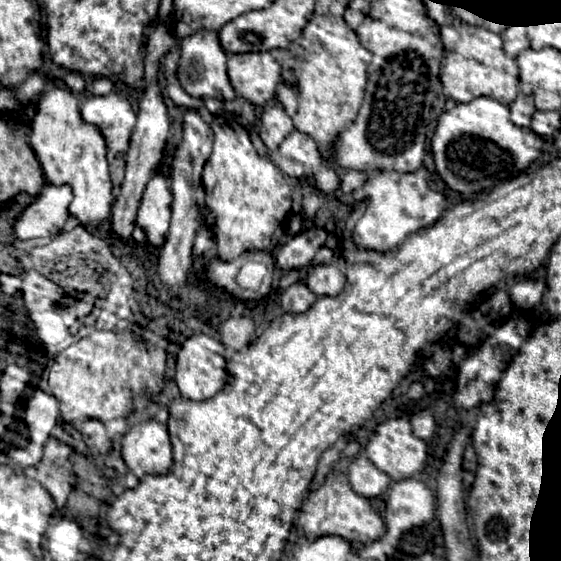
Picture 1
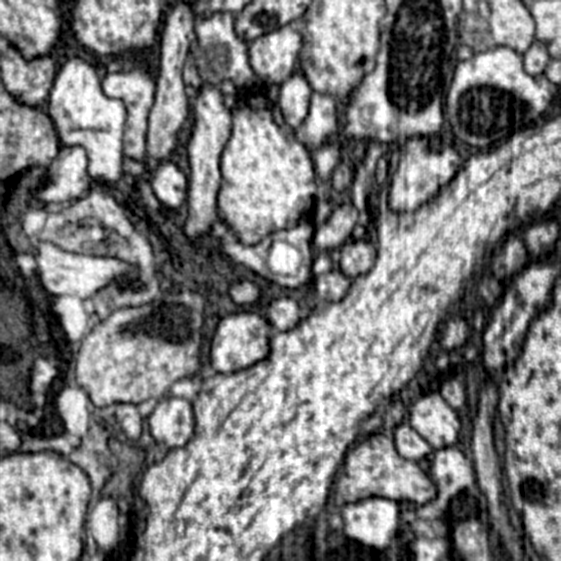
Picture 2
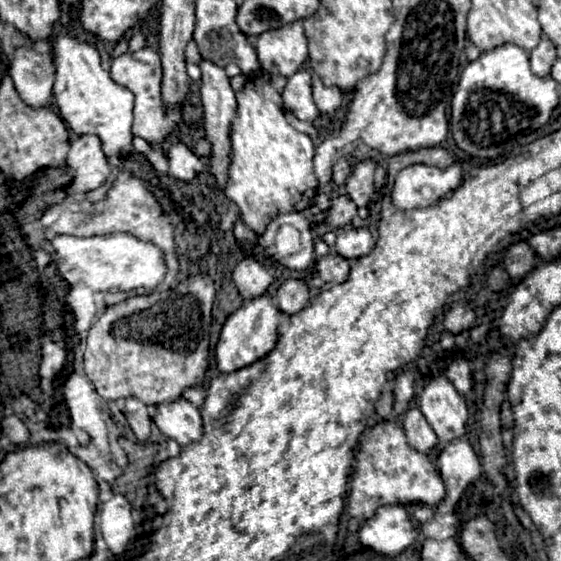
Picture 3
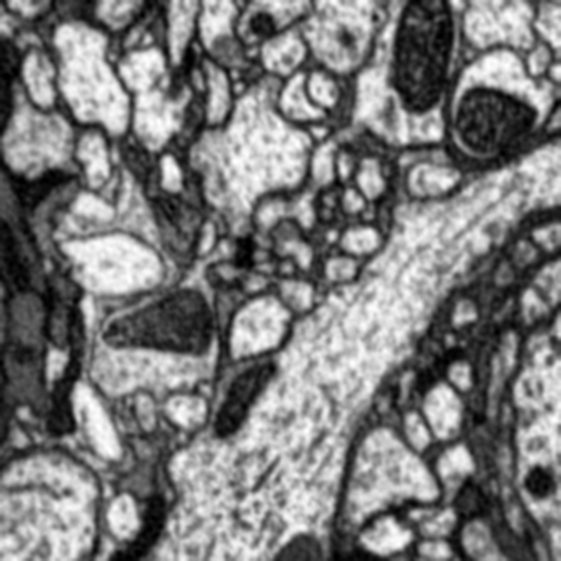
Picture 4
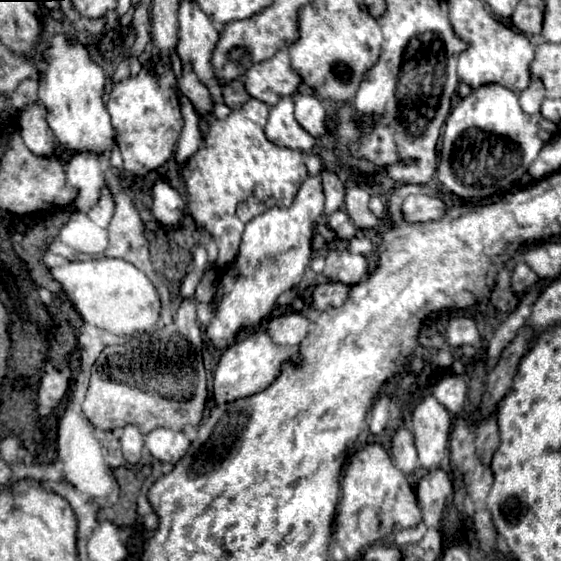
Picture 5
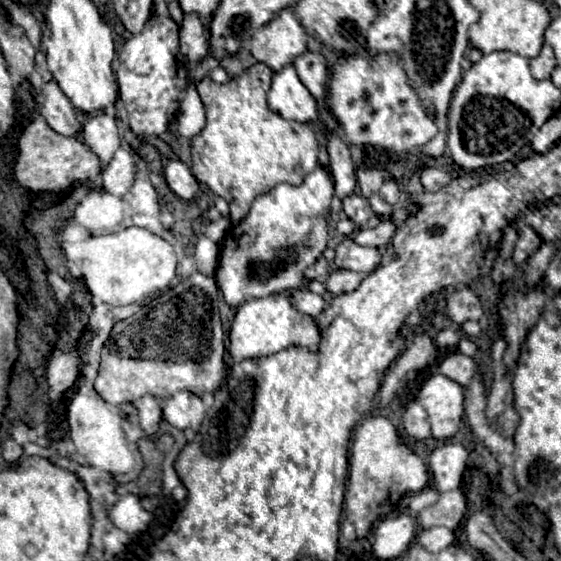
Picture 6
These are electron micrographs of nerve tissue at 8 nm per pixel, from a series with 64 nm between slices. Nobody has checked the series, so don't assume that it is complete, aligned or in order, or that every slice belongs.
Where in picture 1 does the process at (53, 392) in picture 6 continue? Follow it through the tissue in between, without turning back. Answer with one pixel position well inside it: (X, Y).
(13, 383)

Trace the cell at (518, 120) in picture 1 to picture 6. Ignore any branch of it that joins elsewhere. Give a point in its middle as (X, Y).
(541, 66)

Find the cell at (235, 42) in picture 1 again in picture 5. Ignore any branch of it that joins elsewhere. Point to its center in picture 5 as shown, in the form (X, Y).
(251, 41)

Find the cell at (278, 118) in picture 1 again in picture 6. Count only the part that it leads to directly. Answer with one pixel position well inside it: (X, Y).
(290, 100)

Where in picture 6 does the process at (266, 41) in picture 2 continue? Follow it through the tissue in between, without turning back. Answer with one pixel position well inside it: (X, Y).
(283, 39)

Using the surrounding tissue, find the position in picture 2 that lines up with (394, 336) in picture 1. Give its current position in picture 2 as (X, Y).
(422, 307)

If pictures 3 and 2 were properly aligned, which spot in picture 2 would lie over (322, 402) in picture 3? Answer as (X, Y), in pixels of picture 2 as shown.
(314, 413)

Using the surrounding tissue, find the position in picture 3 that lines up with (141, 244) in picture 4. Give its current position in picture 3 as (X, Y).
(149, 239)

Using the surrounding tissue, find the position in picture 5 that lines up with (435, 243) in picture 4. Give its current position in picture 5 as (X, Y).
(428, 269)

